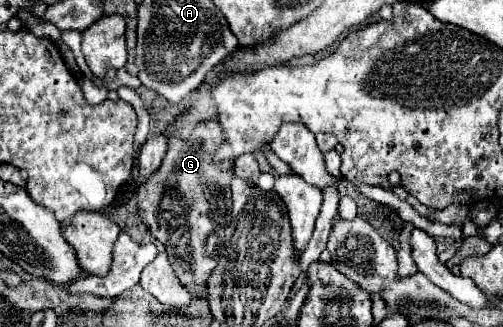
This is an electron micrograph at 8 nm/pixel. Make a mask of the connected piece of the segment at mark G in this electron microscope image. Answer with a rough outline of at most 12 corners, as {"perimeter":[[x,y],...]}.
{"perimeter":[[217,121],[169,139],[137,213],[179,283],[207,297],[233,161]]}

